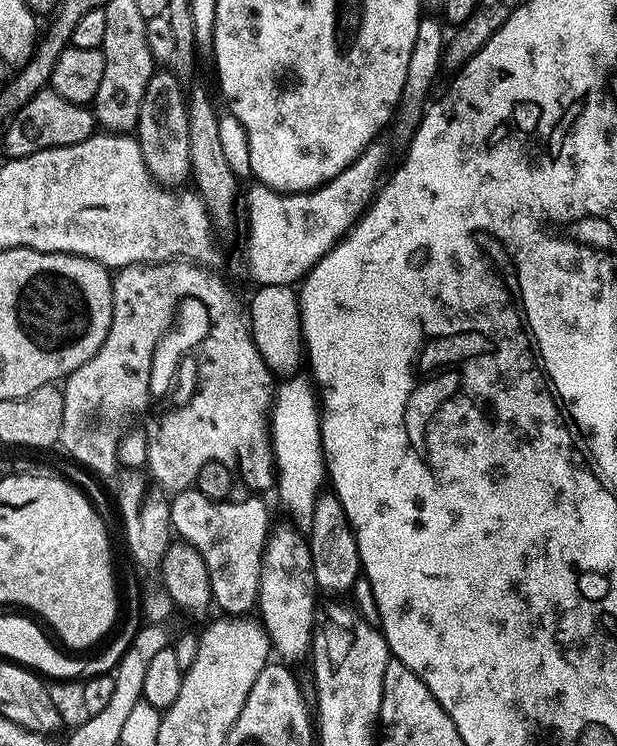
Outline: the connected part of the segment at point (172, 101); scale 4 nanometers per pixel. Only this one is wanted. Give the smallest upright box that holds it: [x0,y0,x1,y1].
[134,70,192,190]

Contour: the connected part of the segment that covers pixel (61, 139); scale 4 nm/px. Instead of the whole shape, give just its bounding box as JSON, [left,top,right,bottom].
[3,90,98,160]

